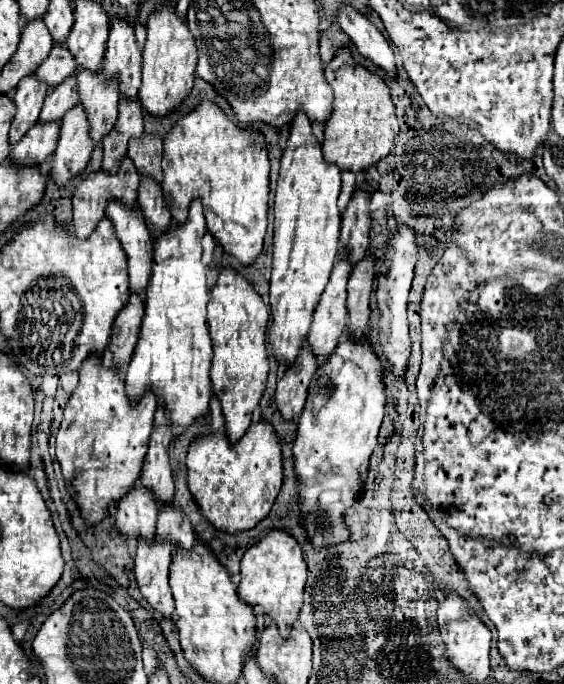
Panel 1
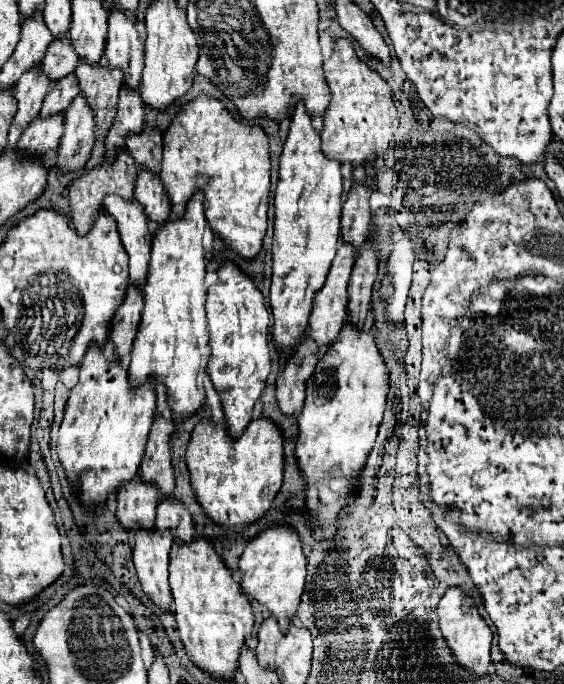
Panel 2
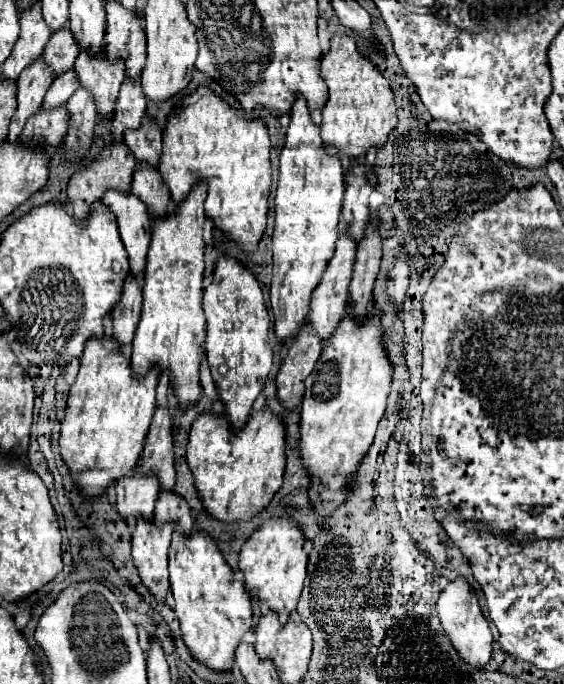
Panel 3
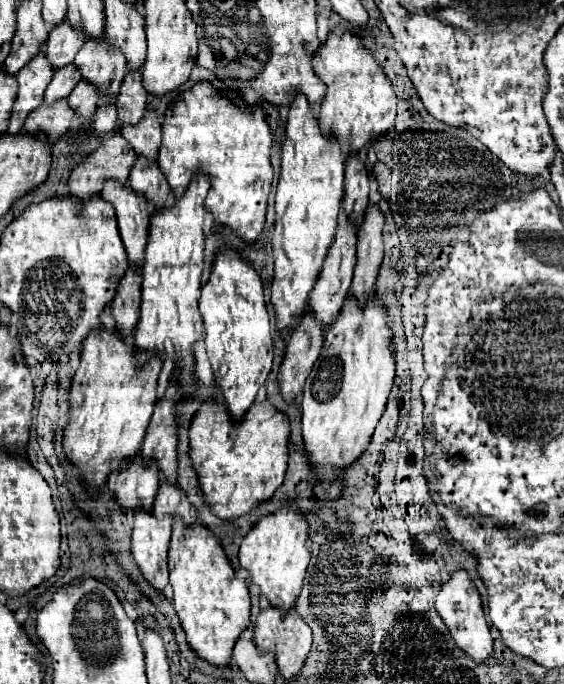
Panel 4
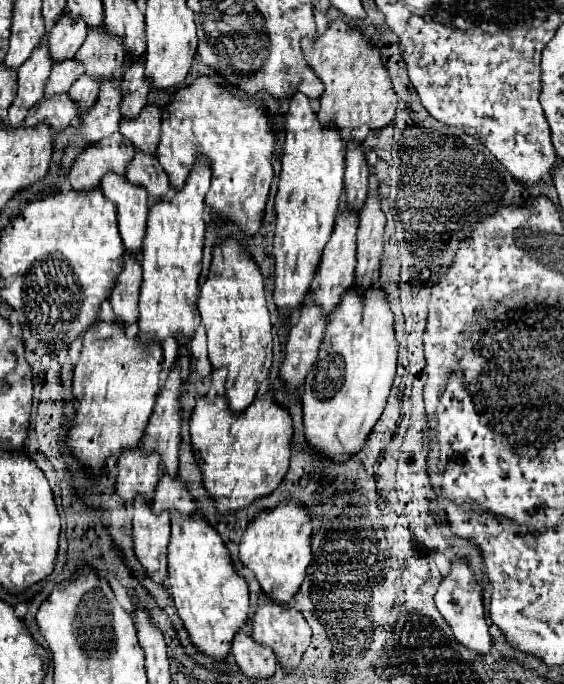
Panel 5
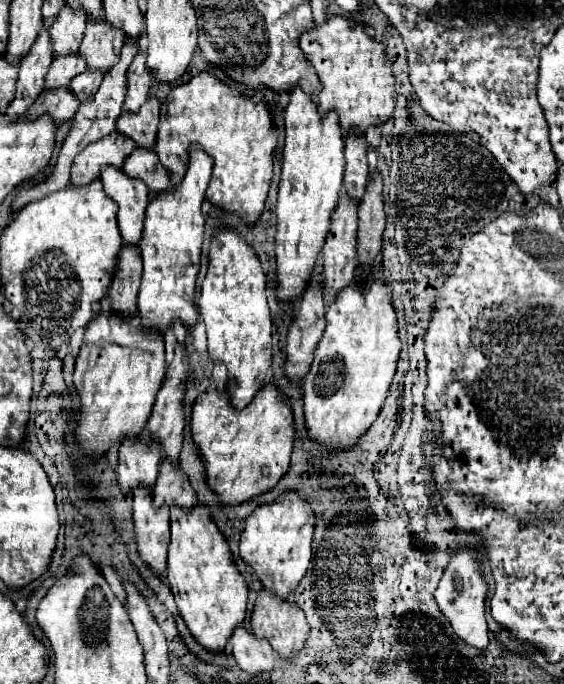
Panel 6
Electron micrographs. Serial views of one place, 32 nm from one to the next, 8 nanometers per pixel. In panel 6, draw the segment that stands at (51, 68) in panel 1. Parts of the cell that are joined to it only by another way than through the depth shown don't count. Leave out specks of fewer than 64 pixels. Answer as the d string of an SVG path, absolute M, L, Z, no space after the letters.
M66 2L66 6L62 6L58 18L54 18L50 26L54 52L56 54L76 52L84 36L84 24L86 14L82 14L82 10L70 10L70 4Z

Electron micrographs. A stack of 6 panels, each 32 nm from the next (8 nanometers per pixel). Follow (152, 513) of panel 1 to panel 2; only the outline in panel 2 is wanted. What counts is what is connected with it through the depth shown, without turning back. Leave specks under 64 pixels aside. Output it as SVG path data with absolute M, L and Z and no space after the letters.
M132 478L118 488L116 516L124 528L154 528L154 510L158 504L158 490L142 478Z

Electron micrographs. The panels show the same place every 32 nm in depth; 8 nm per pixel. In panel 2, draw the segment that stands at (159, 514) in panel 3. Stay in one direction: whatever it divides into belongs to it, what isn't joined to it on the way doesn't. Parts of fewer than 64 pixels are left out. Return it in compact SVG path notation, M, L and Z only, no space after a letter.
M174 496L160 498L156 506L156 528L160 530L170 528L172 534L184 542L190 542L196 536L194 520L190 518L190 512Z

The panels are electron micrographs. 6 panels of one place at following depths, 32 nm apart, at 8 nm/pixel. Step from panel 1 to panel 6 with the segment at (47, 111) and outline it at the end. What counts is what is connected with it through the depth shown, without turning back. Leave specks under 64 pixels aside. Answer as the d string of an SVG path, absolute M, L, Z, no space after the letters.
M78 52L66 54L62 58L54 58L50 64L50 70L46 74L46 88L60 88L68 86L70 80L86 70L86 62L78 58Z

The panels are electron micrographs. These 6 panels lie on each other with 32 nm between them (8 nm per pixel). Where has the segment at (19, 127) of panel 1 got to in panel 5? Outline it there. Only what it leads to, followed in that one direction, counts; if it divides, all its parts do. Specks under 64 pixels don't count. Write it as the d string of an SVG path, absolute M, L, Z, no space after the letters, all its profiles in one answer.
M46 38L38 44L38 50L18 68L18 94L8 110L8 120L12 126L20 126L26 118L28 108L44 98L44 84L50 74L50 54L46 50Z

